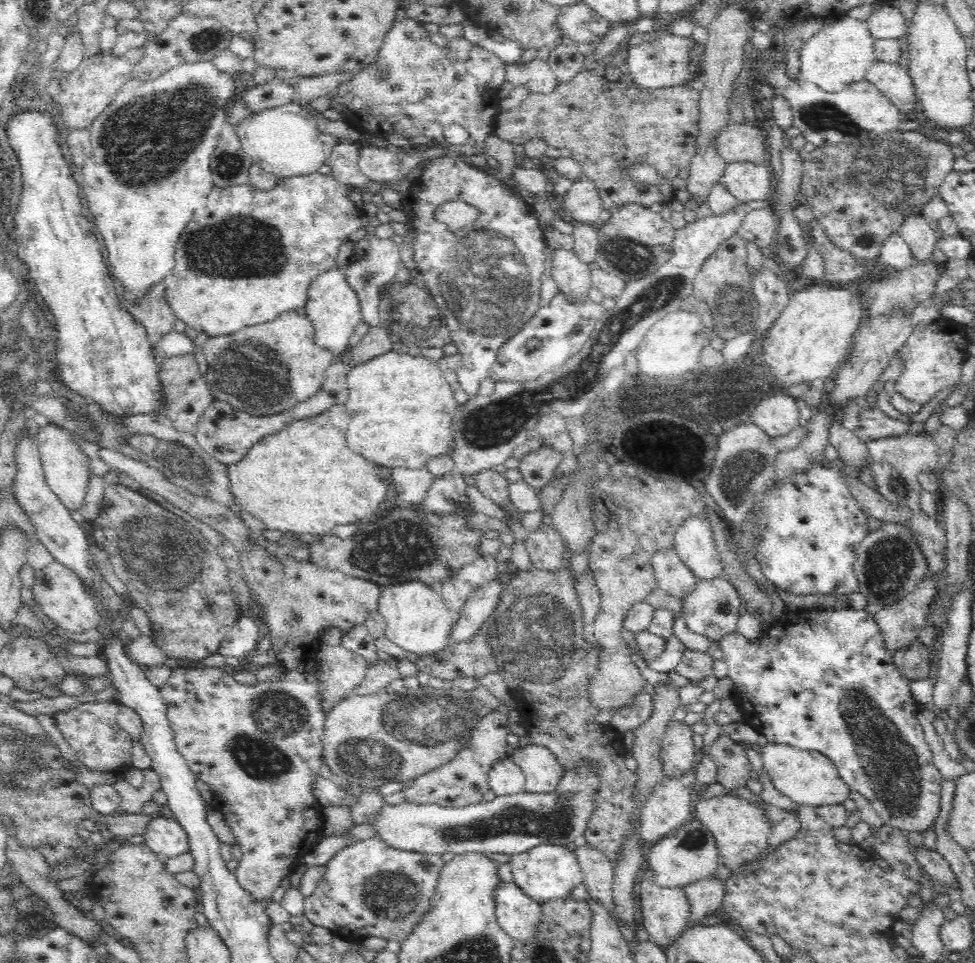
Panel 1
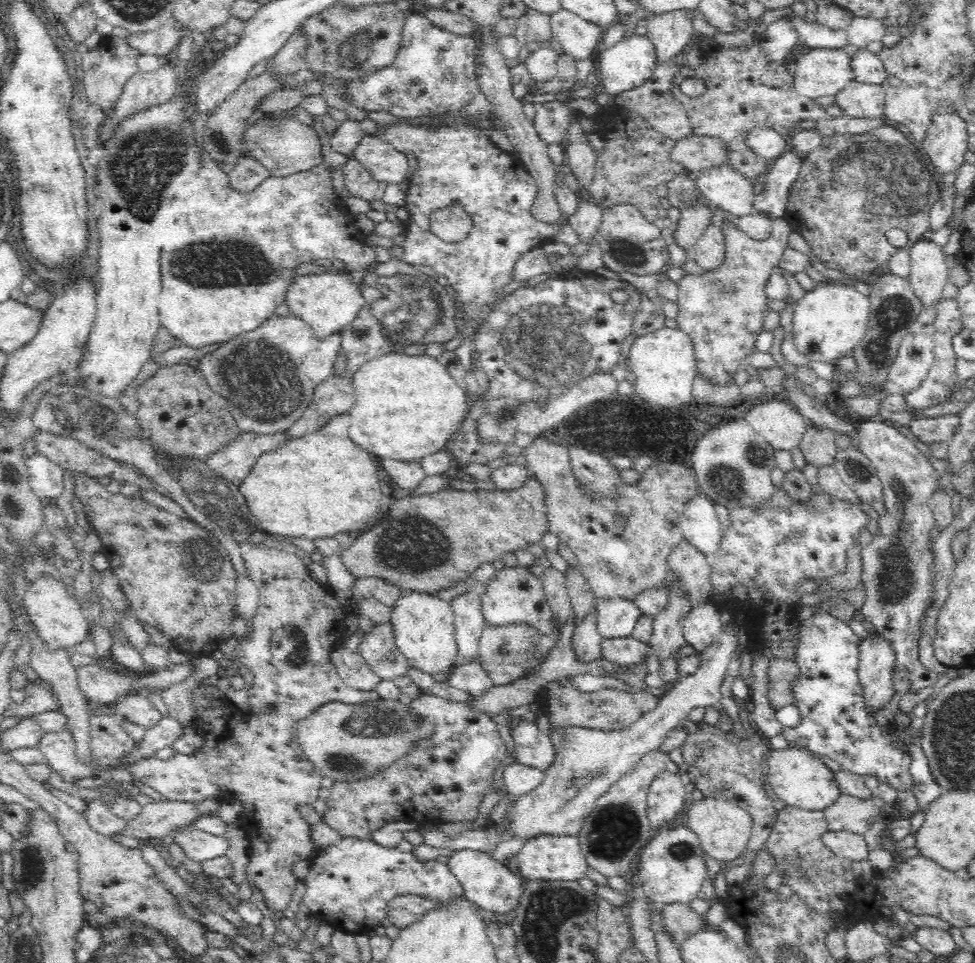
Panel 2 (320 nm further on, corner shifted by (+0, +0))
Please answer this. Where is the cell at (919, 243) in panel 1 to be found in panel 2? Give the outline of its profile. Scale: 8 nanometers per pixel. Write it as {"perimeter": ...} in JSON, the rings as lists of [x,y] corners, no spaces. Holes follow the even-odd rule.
{"perimeter":[[[924,238],[916,241],[909,250],[909,281],[925,307],[943,298],[942,292],[949,281],[949,269],[942,250],[943,247],[933,239]]]}

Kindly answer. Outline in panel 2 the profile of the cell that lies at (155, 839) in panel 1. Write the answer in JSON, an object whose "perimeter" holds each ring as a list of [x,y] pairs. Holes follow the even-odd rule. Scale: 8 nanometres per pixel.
{"perimeter":[[[193,825],[176,828],[170,836],[174,838],[174,844],[182,848],[183,856],[192,862],[202,863],[225,855],[229,847],[226,838],[208,834]]]}

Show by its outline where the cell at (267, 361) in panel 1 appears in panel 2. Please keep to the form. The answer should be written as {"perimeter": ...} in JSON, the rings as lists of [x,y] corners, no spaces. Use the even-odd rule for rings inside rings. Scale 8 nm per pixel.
{"perimeter":[[[289,313],[286,316],[274,314],[257,330],[244,333],[220,345],[218,350],[206,354],[199,360],[199,367],[210,389],[226,398],[228,410],[235,418],[240,431],[254,431],[258,434],[272,434],[289,428],[302,416],[312,402],[316,388],[333,374],[336,354],[340,352],[341,334],[334,333],[326,339],[316,338],[311,327]]]}

